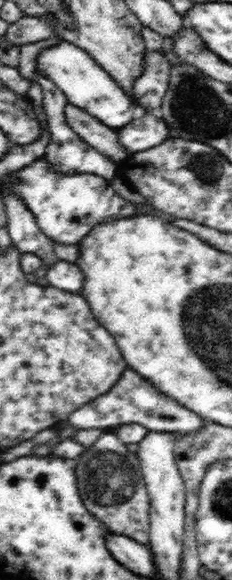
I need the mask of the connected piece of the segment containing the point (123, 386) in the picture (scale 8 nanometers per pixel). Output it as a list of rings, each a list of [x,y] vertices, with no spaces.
[[[126,367],[122,377],[109,393],[97,397],[71,413],[67,423],[74,429],[108,429],[116,425],[136,423],[149,429],[149,431],[162,431],[173,433],[179,431],[183,434],[194,433],[208,422],[197,413],[180,405],[175,399],[162,394],[158,389],[138,375],[131,367]]]

